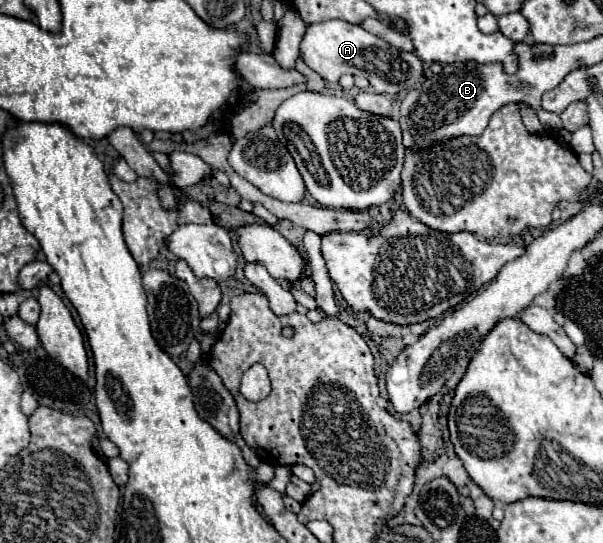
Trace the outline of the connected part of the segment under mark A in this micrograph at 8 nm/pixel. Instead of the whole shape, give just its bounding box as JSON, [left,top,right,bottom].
[300,20,422,94]

